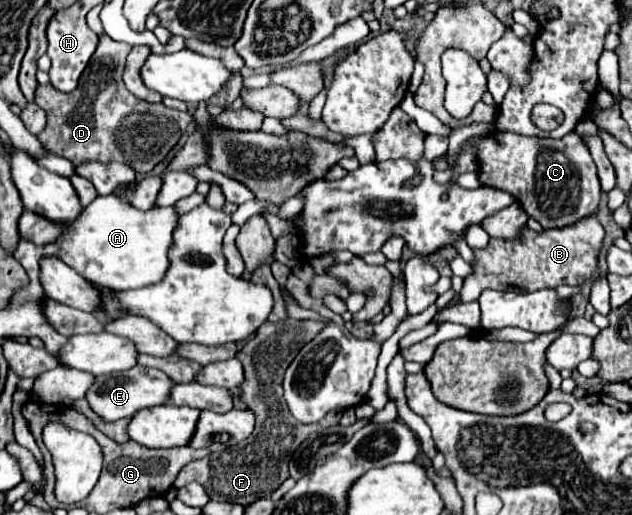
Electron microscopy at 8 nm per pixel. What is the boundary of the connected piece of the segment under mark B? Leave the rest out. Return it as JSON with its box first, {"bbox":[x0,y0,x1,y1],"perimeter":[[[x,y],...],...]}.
{"bbox":[462,219,604,301],"perimeter":[[[584,219],[584,223],[578,223],[576,227],[548,229],[542,233],[524,229],[520,239],[490,239],[486,249],[474,251],[478,265],[474,265],[474,273],[464,279],[462,301],[476,301],[484,289],[518,289],[522,293],[532,293],[544,287],[582,285],[592,279],[598,269],[602,241],[604,227],[598,219]]]}

